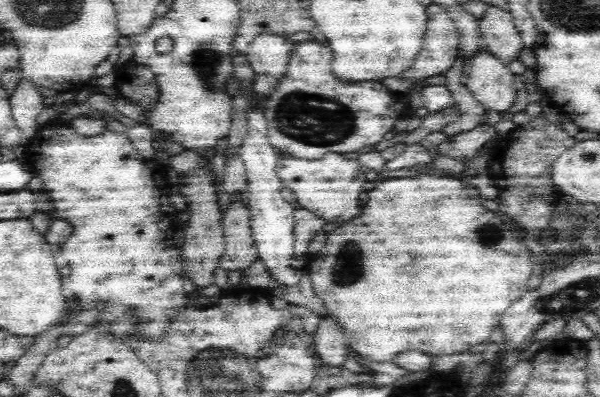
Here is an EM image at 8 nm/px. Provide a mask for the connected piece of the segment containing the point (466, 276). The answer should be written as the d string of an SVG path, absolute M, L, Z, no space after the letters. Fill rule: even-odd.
M417 175L413 179L385 181L369 193L369 201L357 219L333 229L333 233L327 235L325 245L307 257L305 267L301 272L309 274L317 297L323 302L328 315L342 326L348 347L351 347L359 358L367 362L390 363L395 359L395 355L405 353L405 351L423 351L433 357L465 353L469 351L469 347L485 343L491 337L491 333L499 327L501 315L507 311L507 307L511 307L513 301L517 301L528 291L527 282L532 274L532 253L509 230L506 219L503 219L505 221L503 223L499 217L489 213L477 199L467 197L465 193L467 193L465 189L459 189L457 179L445 179L445 177L433 177L433 175Z

